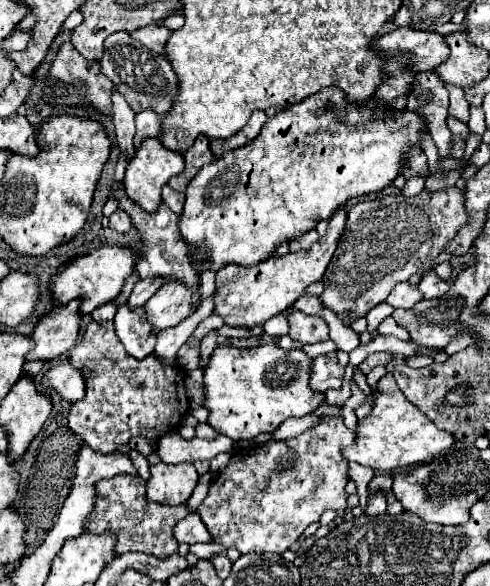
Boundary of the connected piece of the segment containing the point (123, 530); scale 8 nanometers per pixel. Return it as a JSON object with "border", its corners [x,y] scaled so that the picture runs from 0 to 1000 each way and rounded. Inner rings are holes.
{"border":[[[245,809],[224,819],[204,819],[196,870],[188,874],[188,884],[180,884],[176,891],[176,908],[212,908],[216,901],[237,908],[241,949],[253,942],[294,942],[294,945],[314,945],[322,952],[339,952],[355,945],[363,935],[363,925],[351,918],[351,898],[359,898],[363,887],[380,884],[388,877],[388,867],[384,857],[355,867],[298,857],[294,826],[298,823],[286,812],[269,812],[269,809]]]}

